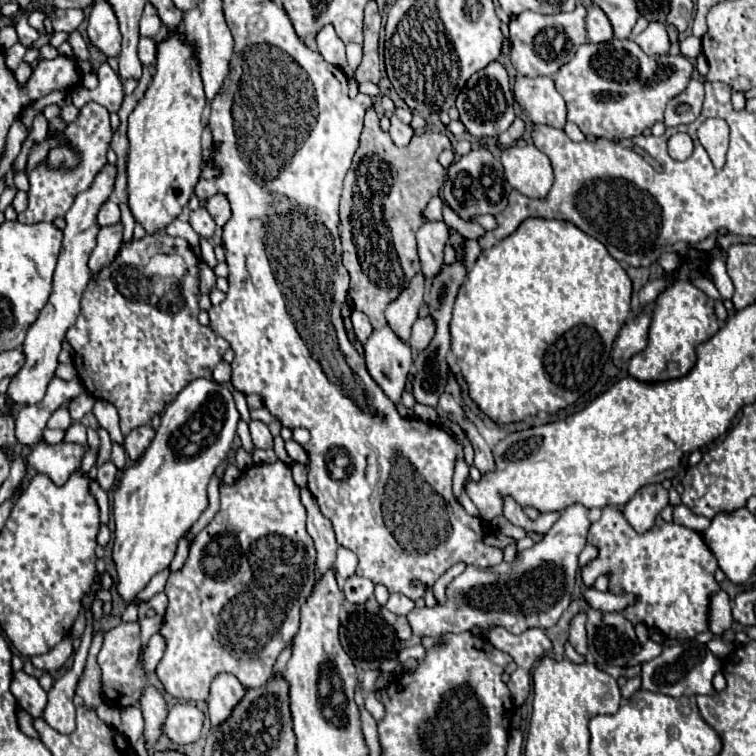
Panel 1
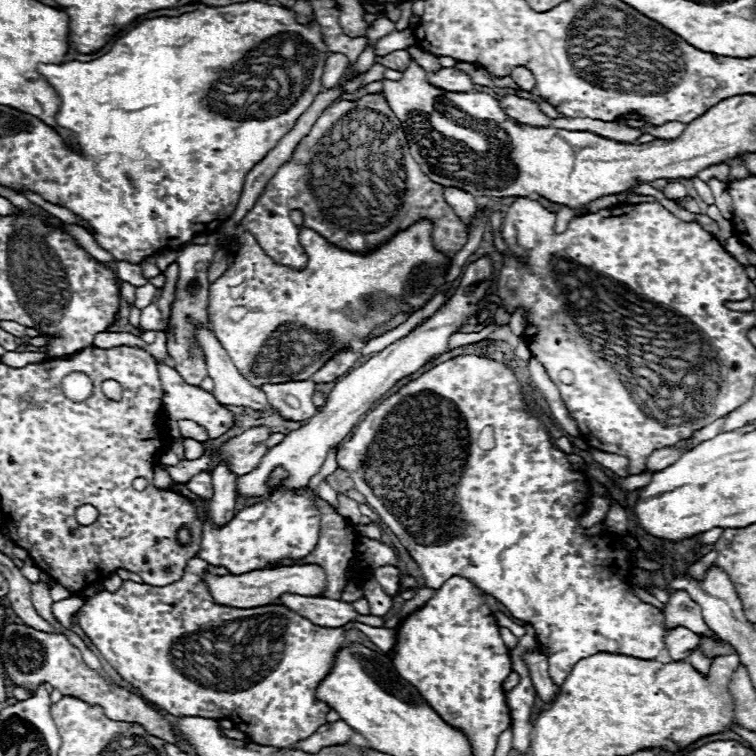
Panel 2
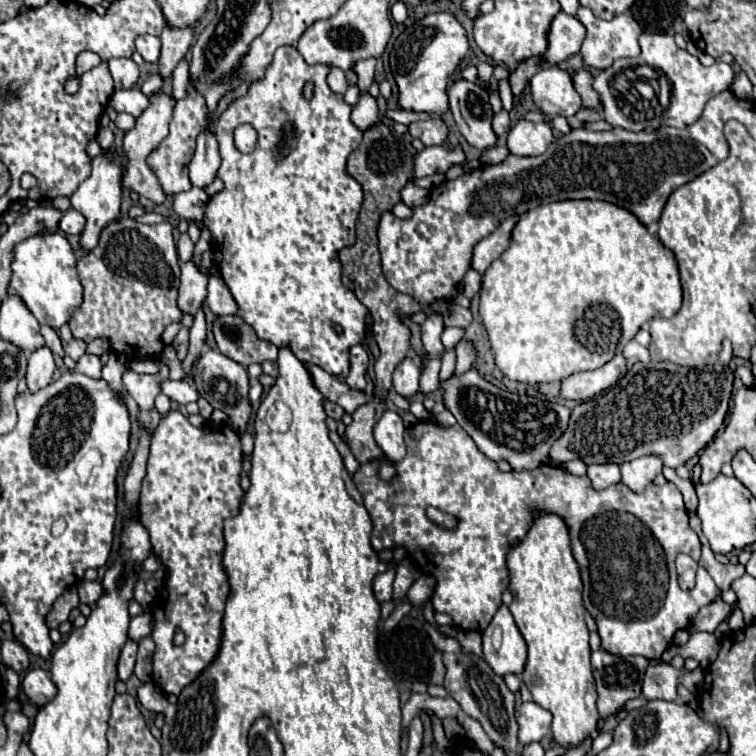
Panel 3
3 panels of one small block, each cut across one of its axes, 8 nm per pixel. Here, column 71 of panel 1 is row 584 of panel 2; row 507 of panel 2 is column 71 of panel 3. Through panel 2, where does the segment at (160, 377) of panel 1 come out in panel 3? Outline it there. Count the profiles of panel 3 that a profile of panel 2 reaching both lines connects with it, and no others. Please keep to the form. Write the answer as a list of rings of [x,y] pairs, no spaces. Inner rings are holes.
[[[146,212],[138,218],[124,216],[110,222],[102,230],[98,246],[78,260],[78,278],[84,288],[84,300],[80,308],[74,312],[74,316],[70,318],[70,330],[74,338],[82,338],[84,342],[90,342],[96,336],[106,336],[110,340],[112,350],[126,356],[126,360],[160,356],[164,348],[164,342],[160,340],[164,326],[170,322],[178,322],[182,318],[182,312],[176,306],[178,268],[180,266],[178,266],[176,244],[172,238],[172,226],[164,216],[156,212]],[[162,226],[164,226],[164,246],[156,246],[162,242],[162,232],[160,232],[160,240],[156,240],[156,228]]]

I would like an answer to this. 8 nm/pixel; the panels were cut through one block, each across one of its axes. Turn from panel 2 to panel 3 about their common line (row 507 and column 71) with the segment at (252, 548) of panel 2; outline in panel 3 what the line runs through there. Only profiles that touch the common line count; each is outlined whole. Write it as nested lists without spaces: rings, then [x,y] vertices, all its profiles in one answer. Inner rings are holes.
[[[58,232],[38,234],[20,242],[14,248],[12,270],[14,274],[8,292],[18,294],[40,324],[48,324],[54,330],[60,330],[60,326],[70,320],[72,312],[82,302],[82,286],[78,282],[72,246]]]

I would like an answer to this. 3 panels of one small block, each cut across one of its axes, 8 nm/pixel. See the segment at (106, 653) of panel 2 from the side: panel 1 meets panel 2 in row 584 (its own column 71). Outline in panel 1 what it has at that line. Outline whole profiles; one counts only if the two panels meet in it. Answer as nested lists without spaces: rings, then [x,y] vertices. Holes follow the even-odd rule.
[[[88,102],[84,108],[80,108],[80,114],[74,122],[68,122],[64,130],[56,132],[56,136],[64,142],[64,146],[78,152],[80,160],[72,168],[52,168],[48,166],[48,158],[44,158],[34,170],[26,172],[30,190],[28,190],[28,208],[18,216],[20,222],[52,222],[58,216],[64,216],[70,206],[74,204],[74,198],[88,190],[94,182],[96,174],[106,166],[106,152],[110,146],[110,112],[102,108],[96,102]]]

